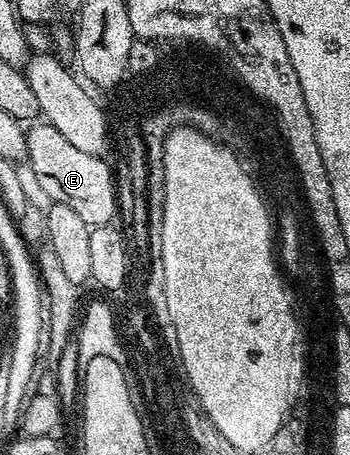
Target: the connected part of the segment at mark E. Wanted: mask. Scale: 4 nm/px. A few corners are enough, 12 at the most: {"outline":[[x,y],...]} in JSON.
{"outline":[[50,124],[27,130],[26,165],[45,198],[90,227],[118,213],[103,156]]}

